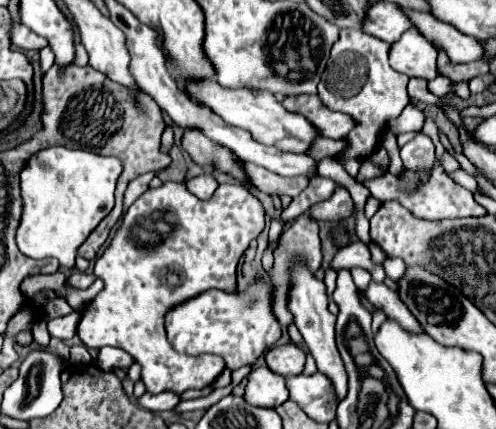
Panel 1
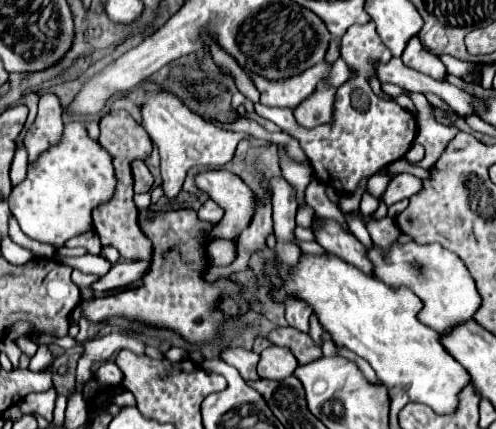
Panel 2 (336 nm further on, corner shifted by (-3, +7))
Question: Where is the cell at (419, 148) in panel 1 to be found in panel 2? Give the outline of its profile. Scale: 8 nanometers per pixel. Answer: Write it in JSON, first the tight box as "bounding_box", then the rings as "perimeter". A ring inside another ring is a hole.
{"bounding_box":[381,174,421,206],"perimeter":[[[401,174],[401,180],[391,180],[391,184],[387,186],[387,190],[381,196],[381,202],[385,202],[387,206],[411,198],[413,194],[417,194],[421,190],[421,182],[419,178],[411,176],[411,174]]]}

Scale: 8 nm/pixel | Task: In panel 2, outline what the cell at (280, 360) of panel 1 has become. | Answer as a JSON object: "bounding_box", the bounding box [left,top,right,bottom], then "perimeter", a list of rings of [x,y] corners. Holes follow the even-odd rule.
{"bounding_box":[257,346,299,380],"perimeter":[[[269,346],[261,352],[261,360],[257,364],[259,378],[269,380],[283,380],[295,372],[299,366],[297,358],[291,354],[291,350],[281,346]]]}

